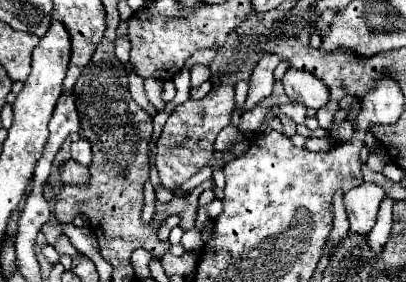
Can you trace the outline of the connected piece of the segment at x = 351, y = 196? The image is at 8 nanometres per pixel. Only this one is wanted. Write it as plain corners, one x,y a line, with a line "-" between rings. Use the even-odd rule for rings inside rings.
362,183
344,195
344,207
350,221
350,231
358,235
370,233
376,223
376,213
384,199
384,191
374,183

